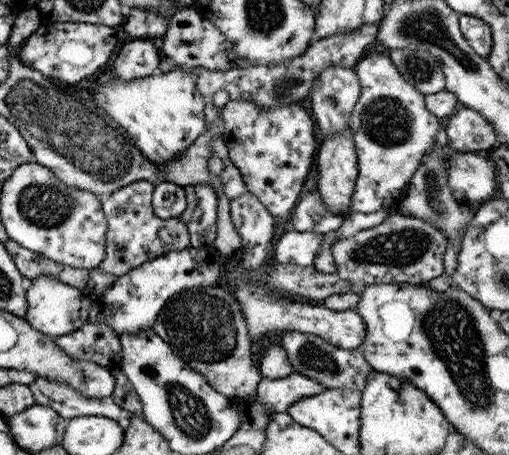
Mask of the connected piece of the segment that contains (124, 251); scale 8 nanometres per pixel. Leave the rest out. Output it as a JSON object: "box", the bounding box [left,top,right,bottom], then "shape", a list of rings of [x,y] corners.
{"box":[96,180,188,275],"shape":[[[146,180],[128,183],[110,195],[101,199],[101,208],[106,220],[104,235],[104,259],[96,265],[102,273],[124,275],[148,263],[168,251],[181,250],[188,247],[186,226],[178,218],[160,219],[154,215],[151,206],[151,195],[155,184]]]}

